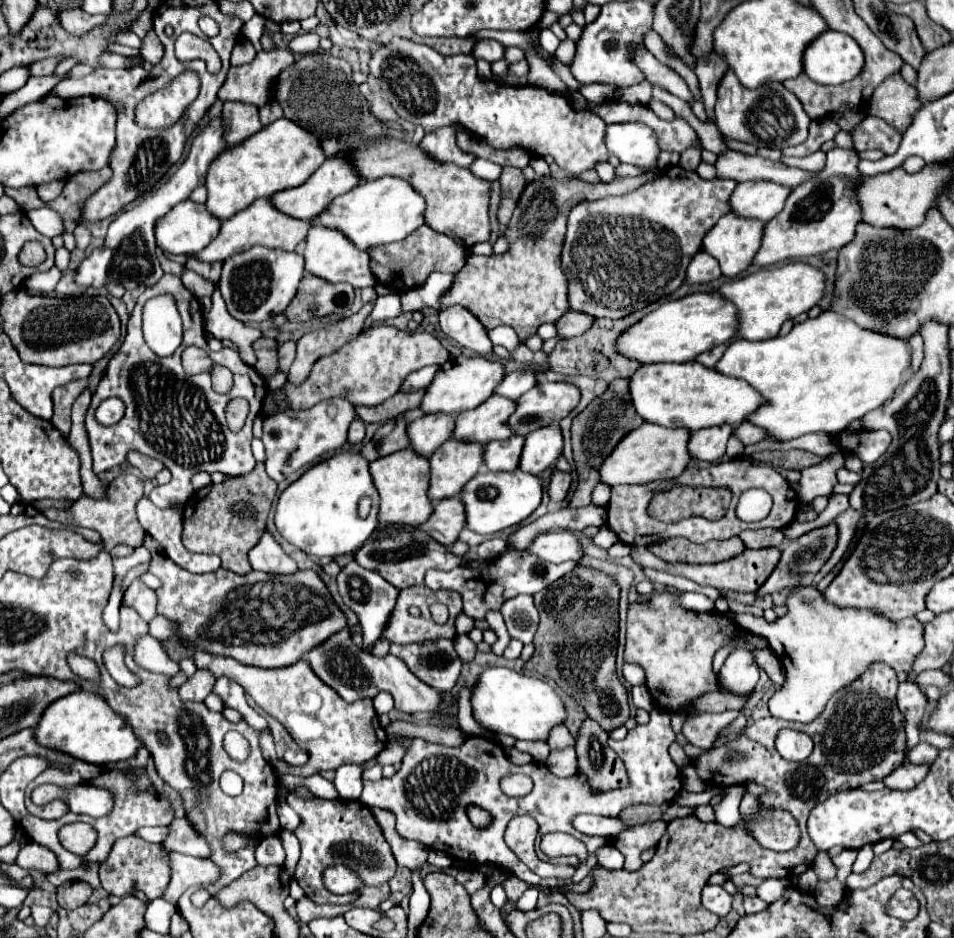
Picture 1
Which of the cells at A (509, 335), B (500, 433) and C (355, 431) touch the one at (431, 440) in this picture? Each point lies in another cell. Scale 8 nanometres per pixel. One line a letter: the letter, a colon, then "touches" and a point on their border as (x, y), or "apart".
A: apart
B: touches (455, 424)
C: apart

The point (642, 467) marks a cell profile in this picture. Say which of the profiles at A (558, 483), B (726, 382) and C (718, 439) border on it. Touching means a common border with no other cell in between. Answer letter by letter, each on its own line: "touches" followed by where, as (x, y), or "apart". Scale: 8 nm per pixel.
A: apart
B: touches (667, 428)
C: touches (687, 446)

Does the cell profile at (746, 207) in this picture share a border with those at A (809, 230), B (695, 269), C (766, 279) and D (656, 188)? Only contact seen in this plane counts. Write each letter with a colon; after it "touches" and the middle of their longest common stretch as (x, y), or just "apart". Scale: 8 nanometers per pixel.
A: touches (781, 210)
B: apart
C: apart
D: touches (730, 197)

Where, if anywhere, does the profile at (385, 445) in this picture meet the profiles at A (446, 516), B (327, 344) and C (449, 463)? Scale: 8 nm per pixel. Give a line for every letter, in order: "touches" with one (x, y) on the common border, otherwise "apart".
A: apart
B: apart
C: apart

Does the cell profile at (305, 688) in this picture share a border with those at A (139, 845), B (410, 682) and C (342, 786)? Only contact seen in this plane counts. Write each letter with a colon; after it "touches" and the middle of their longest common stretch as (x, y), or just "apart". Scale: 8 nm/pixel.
A: apart
B: touches (331, 686)
C: touches (349, 764)

